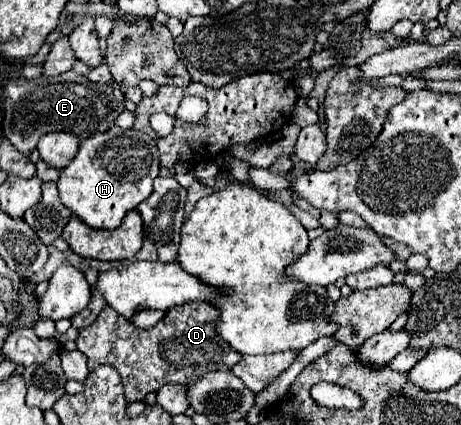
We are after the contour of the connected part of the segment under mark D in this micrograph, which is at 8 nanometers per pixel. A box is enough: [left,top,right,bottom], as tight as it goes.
[75,302,243,402]

